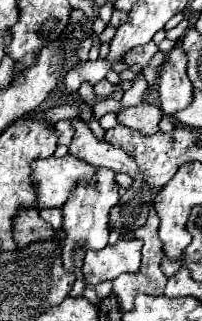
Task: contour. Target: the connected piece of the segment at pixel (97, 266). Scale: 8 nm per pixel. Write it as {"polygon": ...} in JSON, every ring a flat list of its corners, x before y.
{"polygon":[[119,239,115,245,107,245,101,251,87,251,81,267,85,283,97,285,103,281,113,281,121,273,139,271,141,247,141,239]]}

